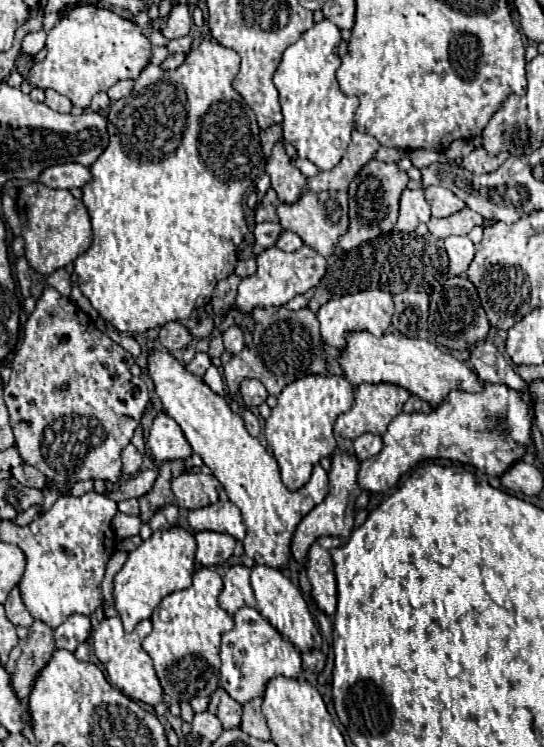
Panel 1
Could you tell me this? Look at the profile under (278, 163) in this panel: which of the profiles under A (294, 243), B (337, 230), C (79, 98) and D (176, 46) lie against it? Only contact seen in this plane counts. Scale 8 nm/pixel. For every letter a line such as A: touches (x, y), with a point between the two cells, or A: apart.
A: apart
B: touches (296, 202)
C: apart
D: apart

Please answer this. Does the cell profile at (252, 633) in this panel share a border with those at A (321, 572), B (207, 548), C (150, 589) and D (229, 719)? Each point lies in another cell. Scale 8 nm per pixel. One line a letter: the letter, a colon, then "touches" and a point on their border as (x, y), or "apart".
A: apart
B: apart
C: apart
D: touches (230, 696)

